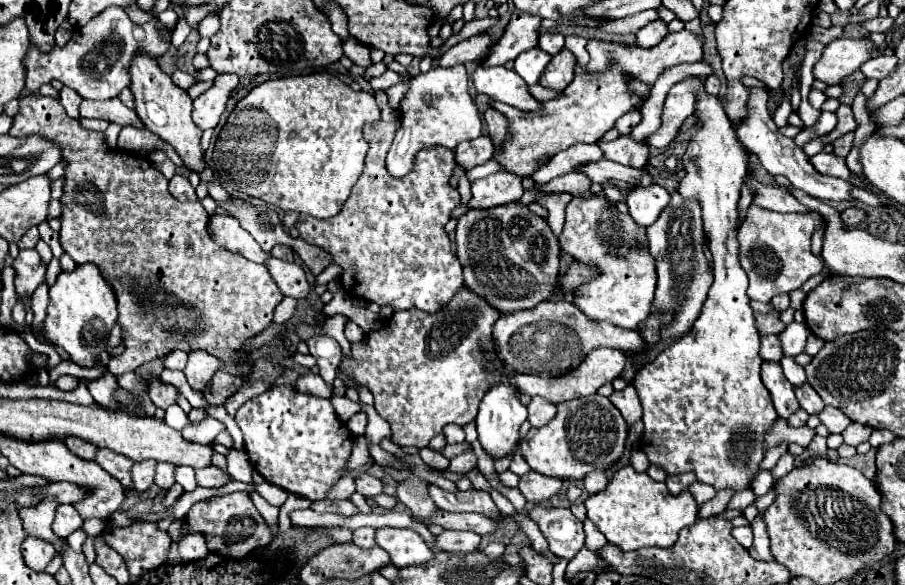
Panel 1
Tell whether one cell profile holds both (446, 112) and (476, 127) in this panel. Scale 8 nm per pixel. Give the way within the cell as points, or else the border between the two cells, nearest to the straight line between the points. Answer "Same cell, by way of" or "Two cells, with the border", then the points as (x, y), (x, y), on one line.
Same cell, by way of (462, 116)

